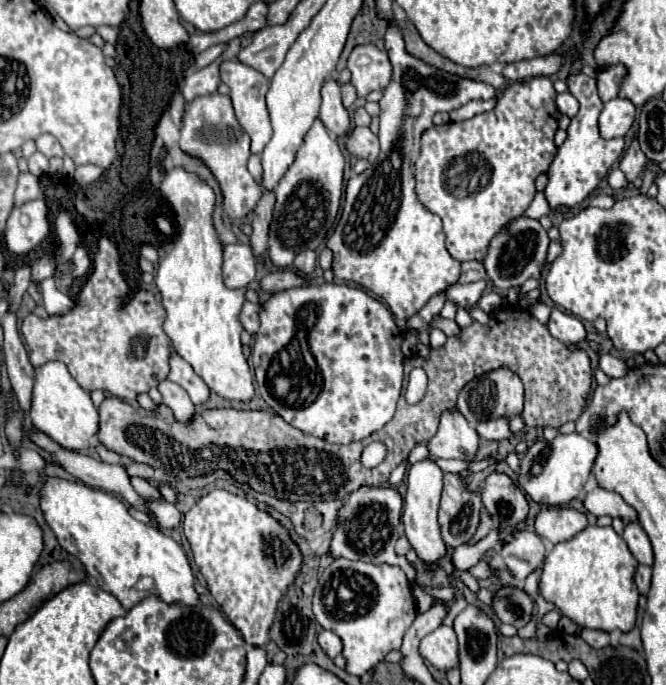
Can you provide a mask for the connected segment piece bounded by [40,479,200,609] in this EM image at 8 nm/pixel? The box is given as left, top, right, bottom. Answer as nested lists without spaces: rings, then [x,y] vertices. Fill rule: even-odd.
[[[48,479],[42,487],[42,501],[40,507],[44,511],[46,523],[58,537],[58,543],[78,557],[86,567],[90,579],[106,593],[114,595],[124,609],[132,609],[144,597],[156,595],[164,603],[180,603],[180,605],[200,605],[200,595],[196,593],[196,577],[190,567],[190,561],[182,547],[168,535],[152,529],[146,523],[136,521],[128,515],[128,505],[114,497],[112,493],[86,487],[84,483],[64,481],[64,479]]]

